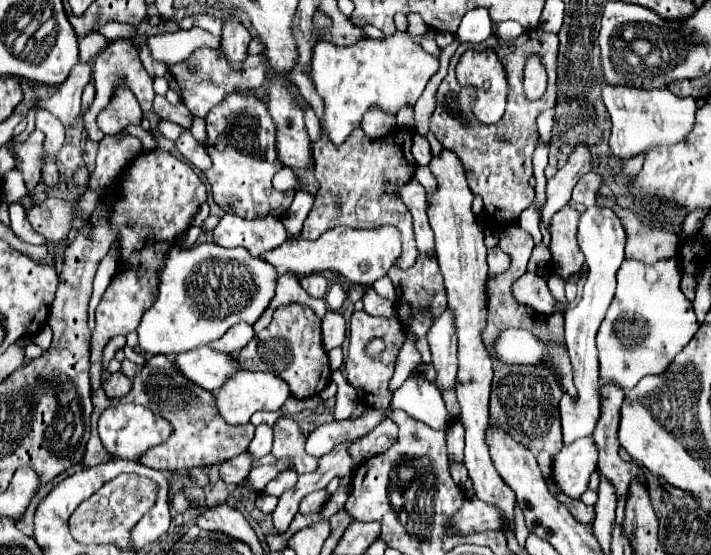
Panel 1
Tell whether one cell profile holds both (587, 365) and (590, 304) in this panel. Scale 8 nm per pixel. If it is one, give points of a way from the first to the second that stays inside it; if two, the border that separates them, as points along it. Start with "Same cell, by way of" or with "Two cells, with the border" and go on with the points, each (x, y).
Same cell, by way of (583, 335)

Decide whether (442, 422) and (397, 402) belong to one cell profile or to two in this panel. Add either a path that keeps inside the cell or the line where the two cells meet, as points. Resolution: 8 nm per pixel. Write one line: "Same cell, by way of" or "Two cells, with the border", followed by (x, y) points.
Same cell, by way of (421, 404)

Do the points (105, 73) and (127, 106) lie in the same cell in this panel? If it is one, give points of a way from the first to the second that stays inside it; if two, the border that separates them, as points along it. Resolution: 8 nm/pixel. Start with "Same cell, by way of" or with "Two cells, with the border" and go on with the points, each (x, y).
Two cells, with the border (100, 115), (103, 109), (109, 106), (114, 92), (117, 92), (120, 88), (127, 88), (133, 92), (145, 115)

